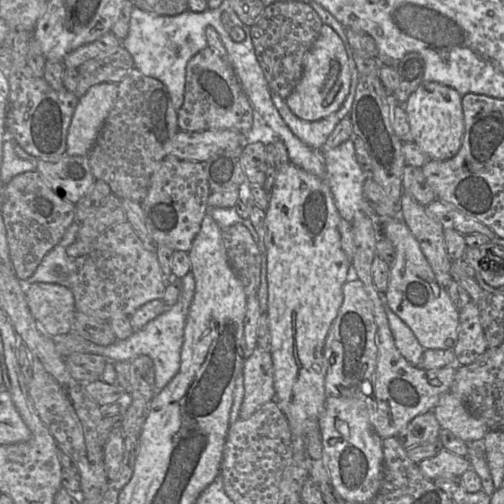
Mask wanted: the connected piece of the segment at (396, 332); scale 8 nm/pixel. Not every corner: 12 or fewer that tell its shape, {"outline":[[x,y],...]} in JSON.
{"outline":[[387,305],[396,348],[421,367],[425,349],[412,330]]}

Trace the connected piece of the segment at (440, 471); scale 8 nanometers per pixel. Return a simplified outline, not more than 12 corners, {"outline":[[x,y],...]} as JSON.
{"outline":[[447,450],[418,466],[430,480],[461,477],[471,469],[467,457]]}

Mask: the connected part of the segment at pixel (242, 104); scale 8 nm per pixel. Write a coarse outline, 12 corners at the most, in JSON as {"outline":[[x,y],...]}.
{"outline":[[210,47],[186,65],[186,132],[246,137],[254,111],[229,59]]}

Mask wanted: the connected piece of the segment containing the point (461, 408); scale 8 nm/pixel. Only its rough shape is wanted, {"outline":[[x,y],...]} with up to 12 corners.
{"outline":[[451,391],[432,413],[442,429],[465,442],[490,430]]}

